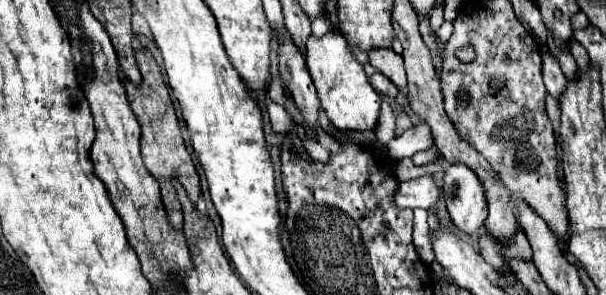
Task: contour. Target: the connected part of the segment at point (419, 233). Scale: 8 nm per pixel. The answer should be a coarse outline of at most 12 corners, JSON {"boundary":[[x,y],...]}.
{"boundary":[[414,209],[413,243],[428,266],[435,255],[429,237],[429,211]]}

